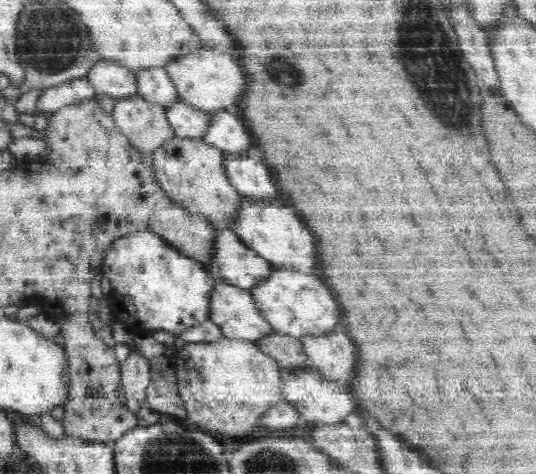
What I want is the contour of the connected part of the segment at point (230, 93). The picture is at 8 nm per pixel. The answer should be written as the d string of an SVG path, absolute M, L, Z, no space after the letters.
M206 50L201 54L188 55L186 58L178 59L176 63L169 64L165 69L172 77L179 90L180 99L185 104L212 115L226 111L228 106L238 105L236 102L242 100L244 90L248 86L248 76L246 76L244 68L230 54L216 54L216 52Z

